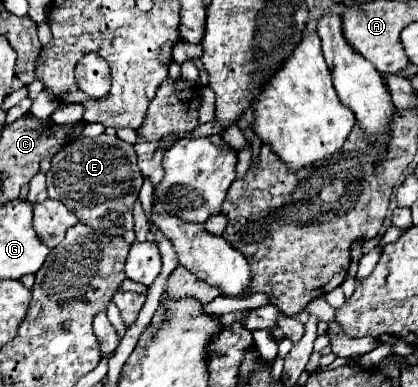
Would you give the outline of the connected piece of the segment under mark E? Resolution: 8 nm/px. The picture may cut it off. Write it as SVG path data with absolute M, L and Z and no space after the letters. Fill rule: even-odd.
M108 134L98 138L76 138L76 142L70 142L52 158L52 168L46 172L48 196L60 200L82 224L108 236L124 234L134 228L132 206L140 194L142 180L132 144Z

